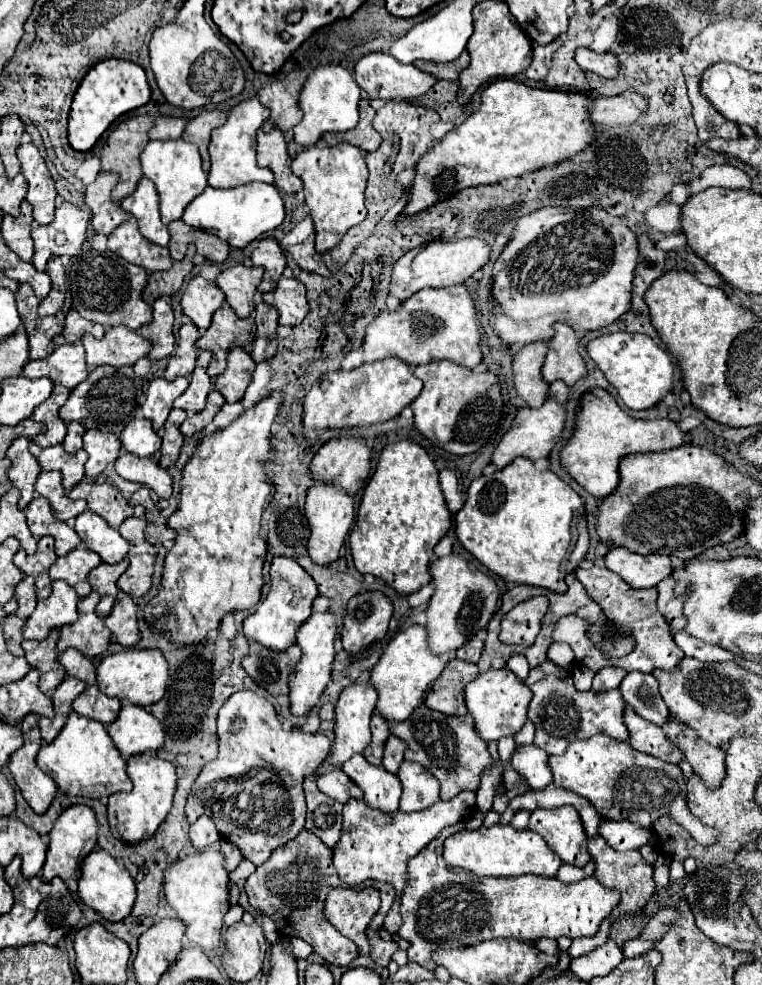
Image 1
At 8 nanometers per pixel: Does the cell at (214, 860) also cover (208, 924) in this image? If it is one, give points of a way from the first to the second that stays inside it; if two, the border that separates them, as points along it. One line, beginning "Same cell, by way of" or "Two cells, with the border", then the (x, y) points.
Same cell, by way of (209, 893)

